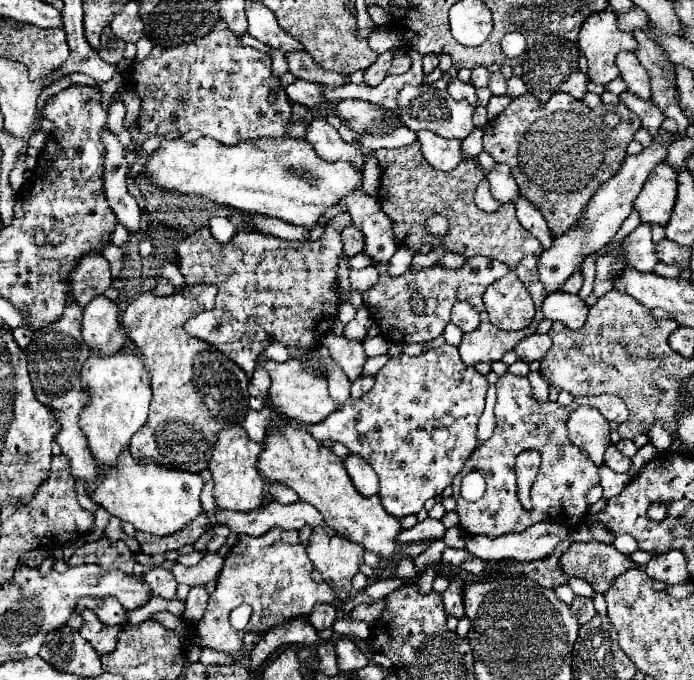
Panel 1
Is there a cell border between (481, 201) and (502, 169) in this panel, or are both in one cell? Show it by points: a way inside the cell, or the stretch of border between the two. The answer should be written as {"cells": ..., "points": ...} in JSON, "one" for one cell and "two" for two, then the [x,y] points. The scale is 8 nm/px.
{"cells":"two","points":[[486,178],[489,181],[489,188],[492,197],[496,201],[499,201],[501,204]]}

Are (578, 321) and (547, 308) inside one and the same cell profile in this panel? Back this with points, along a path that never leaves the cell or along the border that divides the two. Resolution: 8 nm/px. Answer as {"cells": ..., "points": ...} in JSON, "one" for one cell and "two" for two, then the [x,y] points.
{"cells":"one","points":[[577,323]]}

